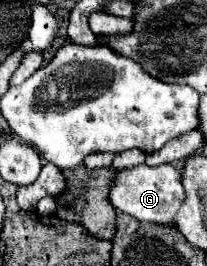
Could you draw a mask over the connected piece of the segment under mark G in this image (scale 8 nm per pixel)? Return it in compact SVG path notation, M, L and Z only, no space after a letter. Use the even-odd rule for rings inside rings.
M139 164L135 168L117 170L109 190L109 202L113 204L115 210L125 212L137 220L147 220L155 224L171 224L173 216L183 204L183 198L185 192L181 186L181 172L177 172L171 164L161 164L155 168Z

